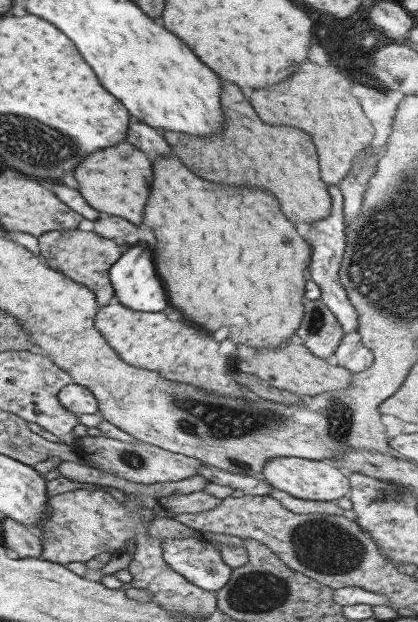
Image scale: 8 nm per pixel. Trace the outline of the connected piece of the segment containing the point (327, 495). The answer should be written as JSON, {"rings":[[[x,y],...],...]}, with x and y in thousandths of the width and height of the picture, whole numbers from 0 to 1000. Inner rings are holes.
{"rings":[[[660,735],[634,743],[629,749],[629,768],[651,783],[677,788],[727,804],[780,805],[804,809],[809,801],[833,797],[837,777],[835,767],[813,759],[809,751],[792,748],[792,743],[737,740],[708,735]]]}

